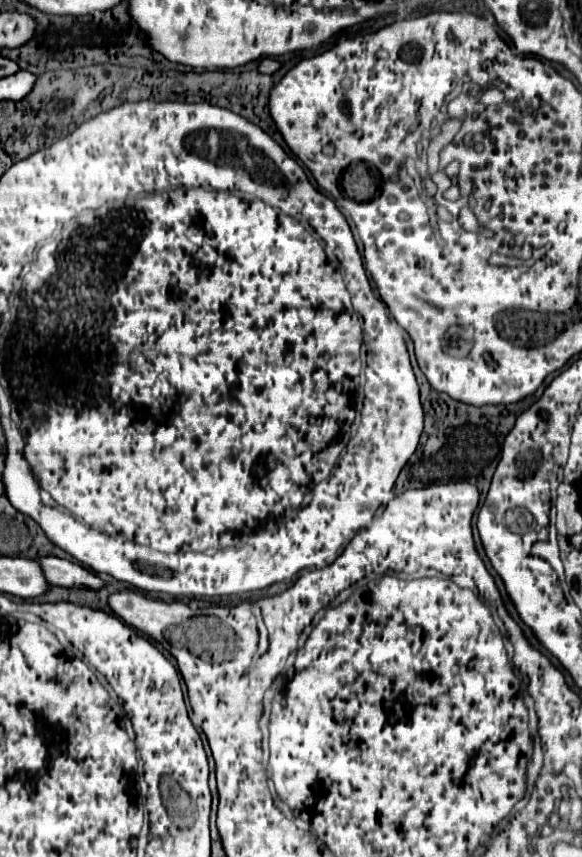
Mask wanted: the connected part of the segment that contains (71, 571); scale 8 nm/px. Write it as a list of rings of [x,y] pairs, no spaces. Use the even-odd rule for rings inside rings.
[[[43,556],[37,560],[43,576],[49,586],[65,586],[65,588],[101,588],[103,580],[83,568],[81,564],[55,558],[55,556]]]

